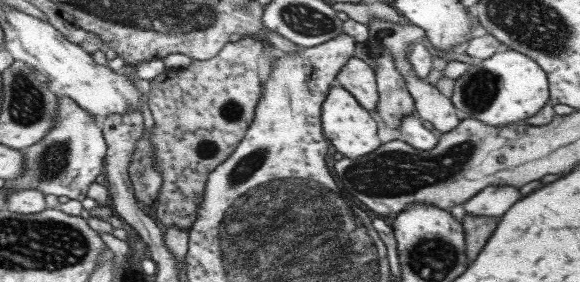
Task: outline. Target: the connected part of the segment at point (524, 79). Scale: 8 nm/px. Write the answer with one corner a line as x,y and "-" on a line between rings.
507,49
467,66
465,73
453,80
450,101
454,108
467,112
471,119
489,126
521,123
549,102
548,80
545,72
528,56

